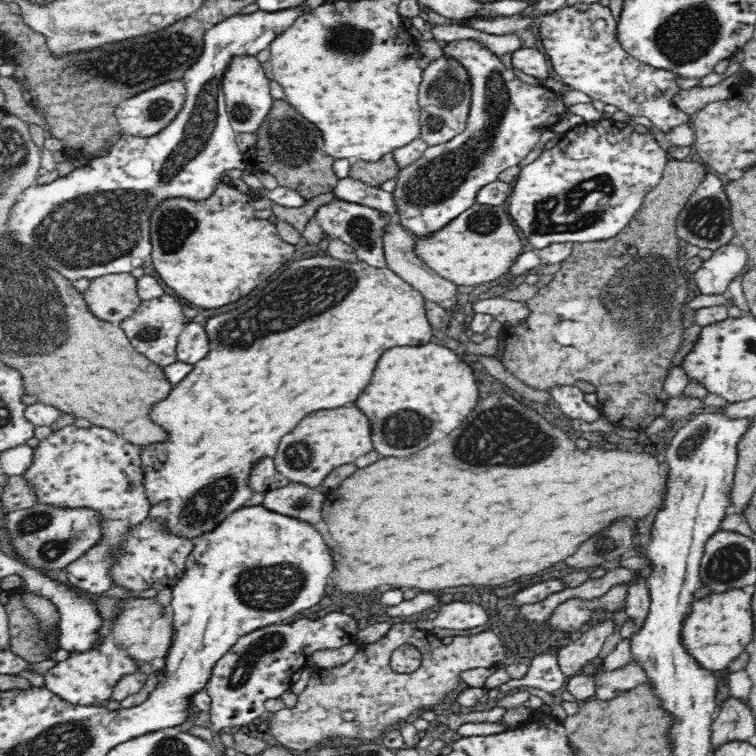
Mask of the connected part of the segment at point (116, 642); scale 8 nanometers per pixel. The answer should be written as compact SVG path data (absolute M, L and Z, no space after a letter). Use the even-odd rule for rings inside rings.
M121 599L121 606L123 609L116 619L105 621L104 628L102 628L101 640L105 643L98 644L92 652L88 654L79 654L78 652L72 653L70 658L66 661L60 661L50 668L44 674L44 685L48 691L56 694L61 700L70 704L95 704L107 702L113 697L113 690L116 687L118 678L126 672L137 670L136 660L152 663L155 659L161 663L162 659L169 648L169 638L172 637L172 614L170 616L162 615L162 610L166 609L161 607L152 599ZM108 622L113 622L115 631L110 630Z

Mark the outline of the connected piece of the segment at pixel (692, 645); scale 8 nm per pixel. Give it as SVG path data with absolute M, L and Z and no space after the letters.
M738 590L724 595L708 595L695 601L680 628L680 645L684 654L696 666L708 671L726 668L752 638L752 598L743 590Z

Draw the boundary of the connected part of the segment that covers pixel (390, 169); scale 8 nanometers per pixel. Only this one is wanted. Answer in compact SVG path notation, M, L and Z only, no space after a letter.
M391 153L376 163L365 163L360 159L352 161L349 176L379 189L387 180L396 179L401 170L400 161L396 161L396 157Z

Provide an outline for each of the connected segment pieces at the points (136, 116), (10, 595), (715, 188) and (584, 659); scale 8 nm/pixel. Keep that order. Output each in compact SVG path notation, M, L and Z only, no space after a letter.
M171 80L164 84L153 85L124 100L114 108L117 121L120 123L122 133L137 137L151 137L159 134L166 128L184 108L187 101L187 88L181 80Z
M22 586L15 588L14 592L7 592L7 602L4 605L11 620L13 654L30 663L39 663L54 658L62 650L58 620L43 620L43 617L39 616L39 612L35 612L34 605L28 603L28 596Z
M708 172L690 196L677 223L678 235L682 240L700 248L713 251L732 238L731 204L724 187L724 181Z
M613 619L602 620L588 627L590 628L578 640L572 640L560 651L560 667L568 677L576 674L590 660L598 657L606 638L616 632L618 622Z

